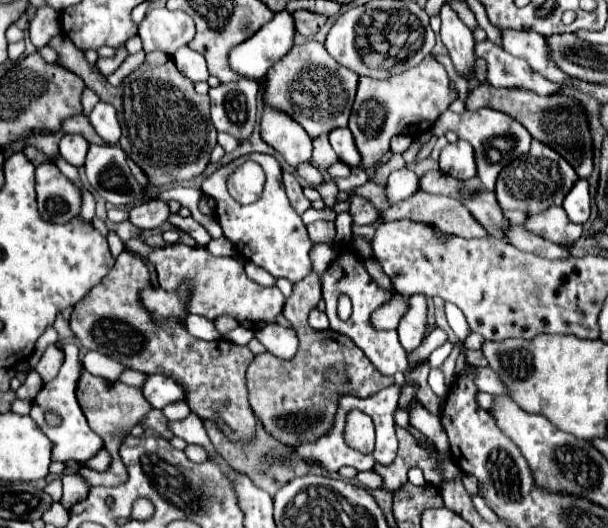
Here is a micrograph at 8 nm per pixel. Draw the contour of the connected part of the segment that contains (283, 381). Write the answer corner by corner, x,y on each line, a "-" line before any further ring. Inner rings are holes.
319,243
317,247
313,247
311,259
315,271
303,281
299,281
293,287
291,297
285,301
283,315
291,323
299,339
299,348
295,357
285,361
271,353
259,353
255,355
253,363
247,369
251,407
257,419
261,421
263,429
283,445
313,443
319,437
327,435
333,429
337,405
343,395
371,397
393,383
393,377
381,375
349,337
343,337
333,329
313,331
307,325
307,315
311,313
311,309
317,307
321,299
321,273
327,269
333,257
337,257
337,251
329,243
-
339,361
347,365
347,381
343,385
333,385
323,377
323,371

